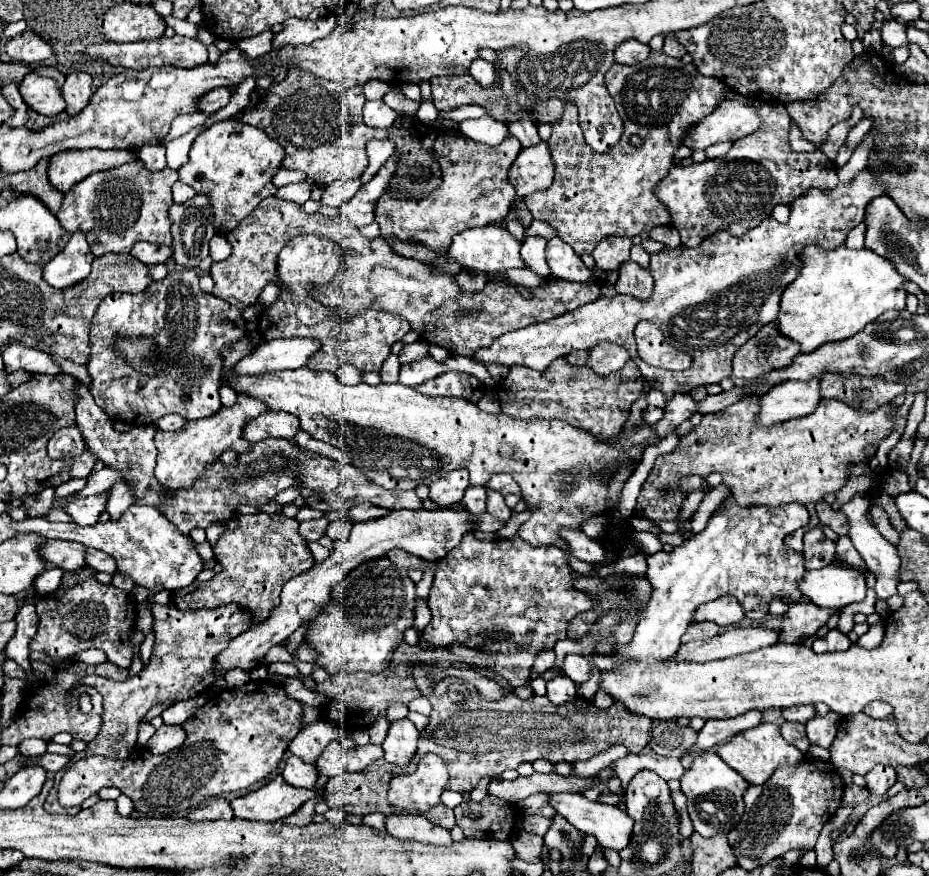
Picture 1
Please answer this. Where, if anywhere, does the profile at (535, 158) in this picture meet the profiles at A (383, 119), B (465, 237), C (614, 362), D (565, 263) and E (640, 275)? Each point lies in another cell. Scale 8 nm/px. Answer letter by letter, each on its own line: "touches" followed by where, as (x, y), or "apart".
A: apart
B: apart
C: apart
D: apart
E: apart

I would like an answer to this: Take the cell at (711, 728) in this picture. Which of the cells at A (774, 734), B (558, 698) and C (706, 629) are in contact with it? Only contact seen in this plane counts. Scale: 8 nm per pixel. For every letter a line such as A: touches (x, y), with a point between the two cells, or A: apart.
A: touches (739, 732)
B: apart
C: apart

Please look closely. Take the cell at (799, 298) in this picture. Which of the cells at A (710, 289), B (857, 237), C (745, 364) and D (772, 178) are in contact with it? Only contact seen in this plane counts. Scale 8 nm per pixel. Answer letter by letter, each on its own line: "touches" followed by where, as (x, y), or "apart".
A: touches (800, 268)
B: touches (853, 248)
C: touches (788, 336)
D: apart

